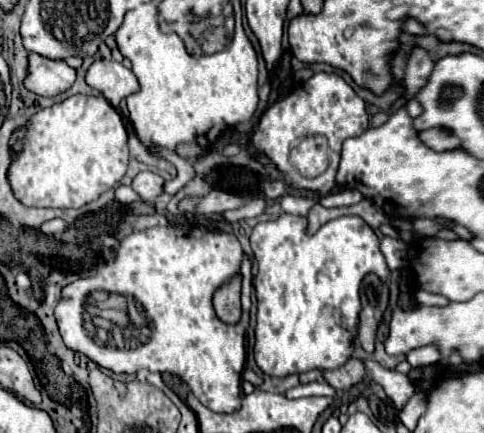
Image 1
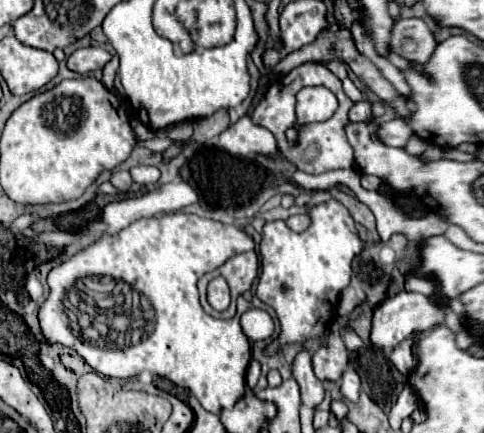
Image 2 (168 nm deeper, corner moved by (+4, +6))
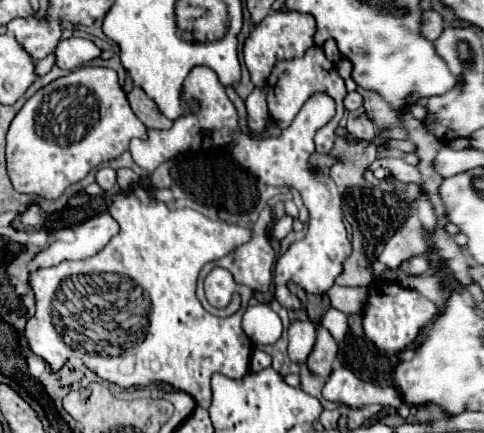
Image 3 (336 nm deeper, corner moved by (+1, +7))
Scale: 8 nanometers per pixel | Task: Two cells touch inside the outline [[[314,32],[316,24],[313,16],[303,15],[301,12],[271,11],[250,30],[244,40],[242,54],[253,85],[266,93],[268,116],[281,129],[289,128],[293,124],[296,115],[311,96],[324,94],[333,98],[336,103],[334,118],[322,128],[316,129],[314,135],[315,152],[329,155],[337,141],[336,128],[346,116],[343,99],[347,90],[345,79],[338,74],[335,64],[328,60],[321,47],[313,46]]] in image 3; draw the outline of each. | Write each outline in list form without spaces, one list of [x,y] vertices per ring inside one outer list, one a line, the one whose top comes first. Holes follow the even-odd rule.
[[[271,11],[264,20],[254,25],[244,40],[242,54],[255,88],[265,87],[277,60],[300,57],[305,54],[306,50],[313,46],[314,32],[316,32],[316,24],[313,16],[303,15],[301,12]]]
[[[312,46],[306,50],[306,53],[300,57],[289,57],[289,59],[277,60],[273,65],[272,73],[267,78],[263,91],[267,97],[267,108],[269,117],[281,129],[289,128],[296,119],[296,115],[300,112],[303,106],[307,104],[307,100],[315,94],[324,94],[333,98],[336,103],[336,114],[334,118],[324,124],[322,128],[316,129],[314,135],[315,152],[319,154],[331,154],[337,137],[335,134],[336,128],[344,116],[346,111],[343,106],[343,99],[346,96],[347,90],[345,79],[343,79],[335,68],[335,64],[330,62],[321,47]]]

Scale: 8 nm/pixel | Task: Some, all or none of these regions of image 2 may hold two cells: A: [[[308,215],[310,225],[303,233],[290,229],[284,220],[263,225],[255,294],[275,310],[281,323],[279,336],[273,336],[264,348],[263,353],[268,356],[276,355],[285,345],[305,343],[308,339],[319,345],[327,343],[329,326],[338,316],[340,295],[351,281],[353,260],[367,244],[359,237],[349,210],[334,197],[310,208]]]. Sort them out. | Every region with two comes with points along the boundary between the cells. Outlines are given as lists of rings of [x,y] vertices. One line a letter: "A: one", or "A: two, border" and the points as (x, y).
A: one

